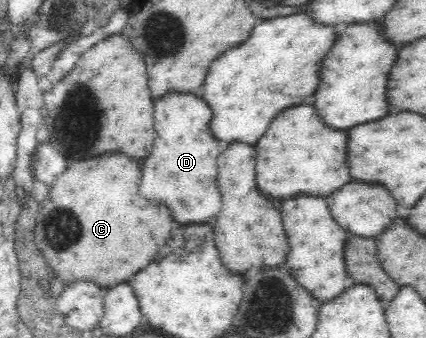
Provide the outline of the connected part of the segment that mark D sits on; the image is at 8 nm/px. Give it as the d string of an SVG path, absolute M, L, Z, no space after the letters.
M169 94L161 102L155 104L154 112L154 146L151 154L143 160L143 178L139 184L139 194L155 204L165 206L171 212L171 218L177 228L185 226L211 225L221 212L222 201L217 184L218 156L217 141L211 136L208 126L211 120L211 111L208 106L194 96Z

